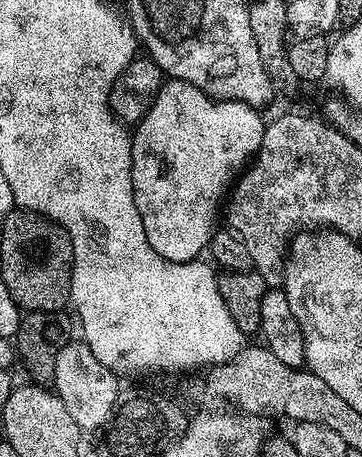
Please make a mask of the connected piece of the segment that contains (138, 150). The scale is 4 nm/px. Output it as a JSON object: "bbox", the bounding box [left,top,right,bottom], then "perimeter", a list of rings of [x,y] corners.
{"bbox":[131,79,265,263],"perimeter":[[[171,79],[164,82],[163,88],[157,93],[153,105],[139,120],[131,135],[131,176],[133,177],[133,197],[137,201],[137,213],[141,213],[141,225],[145,225],[145,237],[149,245],[161,257],[165,257],[170,263],[194,263],[200,258],[199,255],[208,250],[211,245],[211,238],[215,236],[217,224],[221,219],[221,204],[225,196],[230,192],[233,184],[238,180],[241,172],[250,164],[259,151],[263,140],[263,129],[265,119],[262,119],[256,108],[241,101],[229,101],[228,99],[214,99],[206,95],[201,89],[189,85],[180,79]]]}

